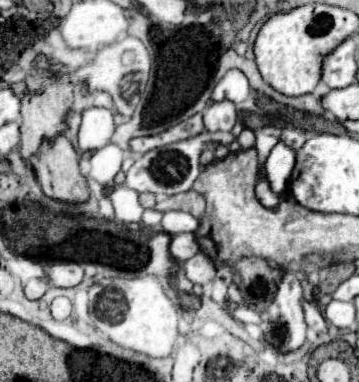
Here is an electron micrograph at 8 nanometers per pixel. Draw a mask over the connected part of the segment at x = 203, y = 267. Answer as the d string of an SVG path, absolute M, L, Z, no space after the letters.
M197 253L191 259L183 261L181 263L181 269L185 271L185 277L191 283L199 283L199 285L205 285L205 283L213 281L213 277L217 273L215 263L205 253Z

